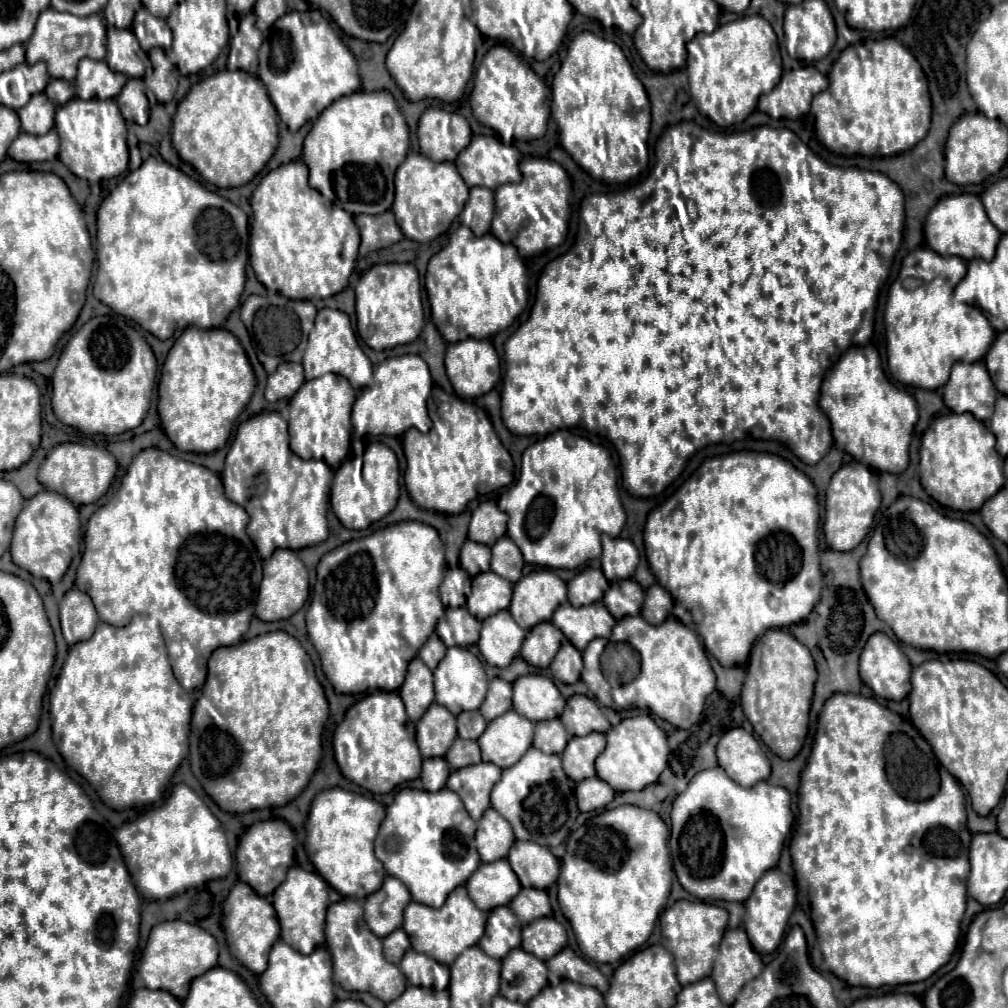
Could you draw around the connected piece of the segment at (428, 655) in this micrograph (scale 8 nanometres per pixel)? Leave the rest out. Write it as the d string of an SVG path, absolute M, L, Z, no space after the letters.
M432 633L432 635L428 637L428 641L422 645L422 649L418 651L418 657L420 657L430 669L436 669L438 663L440 663L440 659L444 657L444 653L446 653L444 643L440 641L440 637L438 637L436 633Z

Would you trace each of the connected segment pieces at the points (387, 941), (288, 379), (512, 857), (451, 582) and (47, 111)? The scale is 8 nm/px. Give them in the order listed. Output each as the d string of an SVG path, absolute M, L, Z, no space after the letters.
M402 929L392 931L388 937L382 939L384 941L384 957L390 963L400 963L400 959L404 957L404 953L410 949L410 941L408 935Z
M280 363L274 373L268 375L266 383L266 399L278 401L278 399L290 399L300 385L304 383L304 371L300 363Z
M516 841L510 847L508 861L516 871L522 887L548 889L560 871L560 861L550 853L548 847L540 847L538 843Z
M460 566L447 569L440 586L440 599L446 608L457 608L466 604L471 593L472 578Z
M32 95L32 99L18 111L22 131L32 131L32 135L42 135L54 127L54 103L44 95Z

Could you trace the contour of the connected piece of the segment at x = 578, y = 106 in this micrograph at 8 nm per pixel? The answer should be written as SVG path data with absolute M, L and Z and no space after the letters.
M590 31L576 35L568 47L560 71L552 81L552 117L560 131L560 143L566 153L594 179L606 183L626 183L648 167L648 129L650 101L644 85L634 75L622 49Z

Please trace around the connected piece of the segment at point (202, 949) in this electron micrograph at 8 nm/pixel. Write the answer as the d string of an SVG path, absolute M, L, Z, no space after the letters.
M176 919L176 921L158 923L156 927L152 927L148 945L140 957L138 975L148 989L164 989L164 991L170 991L174 997L184 999L188 995L192 979L216 967L216 963L218 963L216 939L202 927Z

